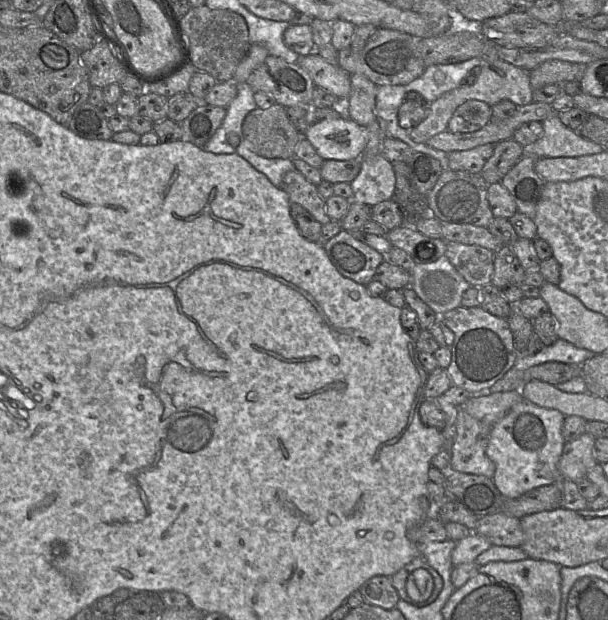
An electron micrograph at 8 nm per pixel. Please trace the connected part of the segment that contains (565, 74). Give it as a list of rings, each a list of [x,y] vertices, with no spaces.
[[[548,60],[528,72],[533,90],[545,85],[578,81],[586,65],[561,60]]]

